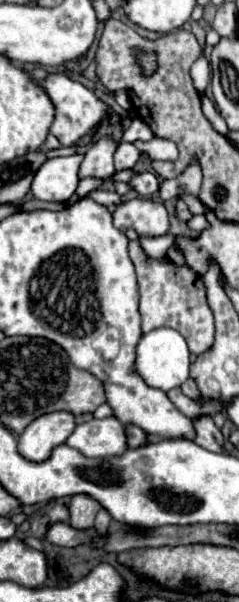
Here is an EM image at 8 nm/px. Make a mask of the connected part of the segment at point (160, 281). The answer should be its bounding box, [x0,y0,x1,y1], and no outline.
[128,240,214,354]

